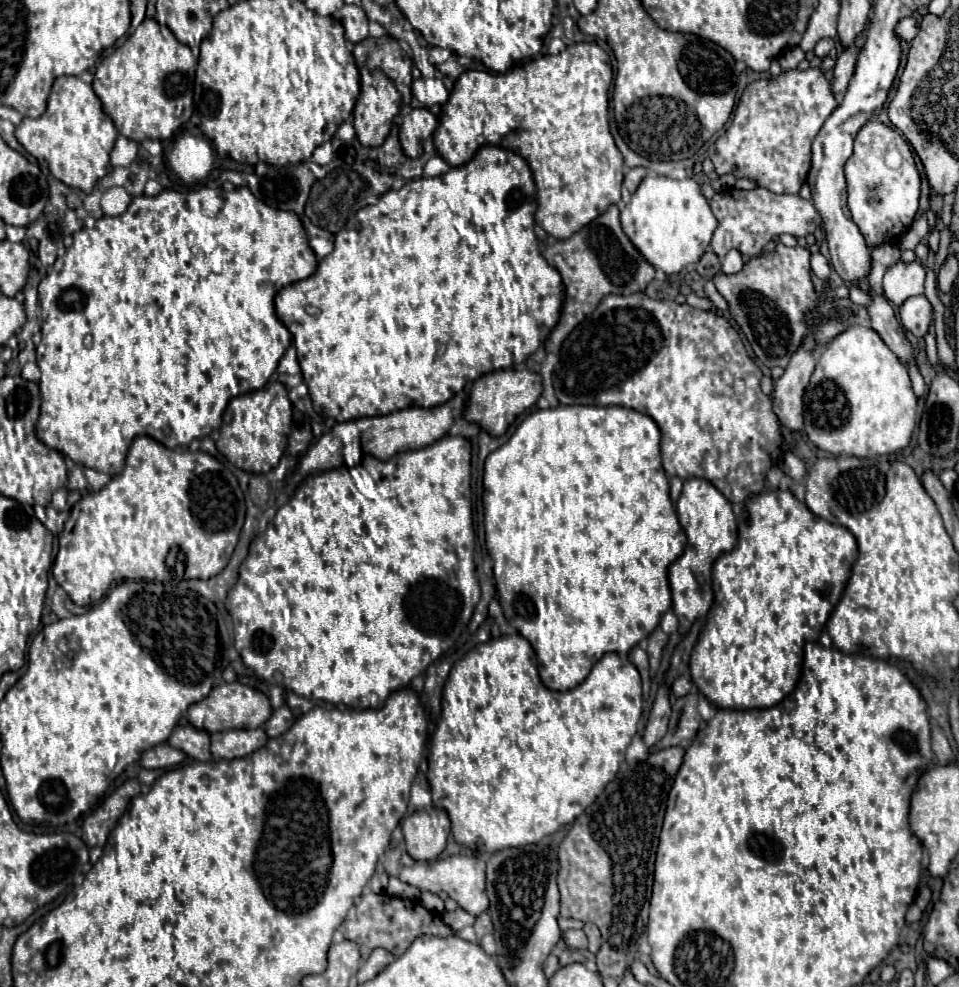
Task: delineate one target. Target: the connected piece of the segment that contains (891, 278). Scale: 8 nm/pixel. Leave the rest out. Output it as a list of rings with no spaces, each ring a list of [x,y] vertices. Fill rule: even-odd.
[[[920,262],[894,264],[884,276],[884,294],[894,306],[902,306],[906,298],[924,294],[924,268]]]

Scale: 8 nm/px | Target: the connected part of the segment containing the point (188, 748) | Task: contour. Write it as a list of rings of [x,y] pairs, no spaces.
[[[176,726],[176,730],[168,738],[168,744],[174,746],[174,748],[180,748],[182,752],[186,752],[188,756],[192,756],[200,762],[212,760],[210,734],[204,732],[204,730],[194,728],[194,726],[180,726],[180,728]]]

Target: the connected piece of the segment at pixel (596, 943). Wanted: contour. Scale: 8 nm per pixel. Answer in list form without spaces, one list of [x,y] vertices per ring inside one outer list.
[[[584,924],[584,932],[586,932],[586,936],[588,936],[588,950],[592,952],[592,954],[596,954],[598,950],[600,950],[600,944],[602,944],[602,938],[600,938],[600,930],[598,930],[598,926],[594,926],[594,924]]]

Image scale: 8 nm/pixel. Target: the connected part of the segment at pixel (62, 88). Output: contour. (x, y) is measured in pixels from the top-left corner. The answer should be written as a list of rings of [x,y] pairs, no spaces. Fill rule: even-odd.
[[[60,76],[54,80],[46,112],[40,118],[24,118],[22,124],[16,126],[16,138],[28,154],[48,164],[54,178],[88,194],[96,182],[112,170],[110,152],[118,132],[104,114],[90,84],[82,82],[78,76]]]

